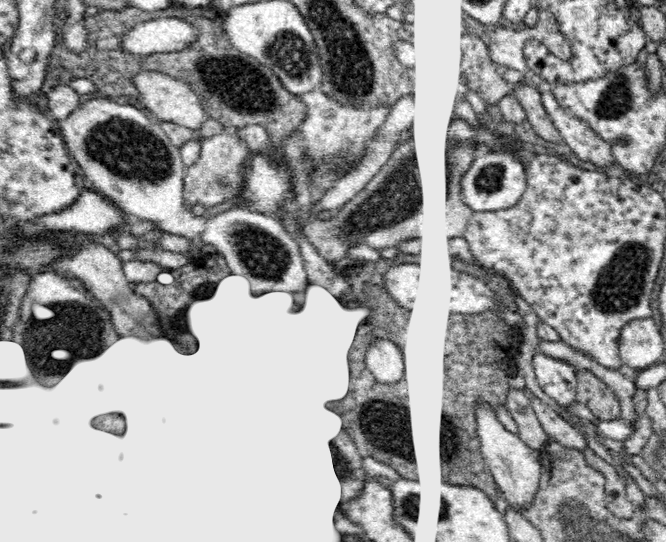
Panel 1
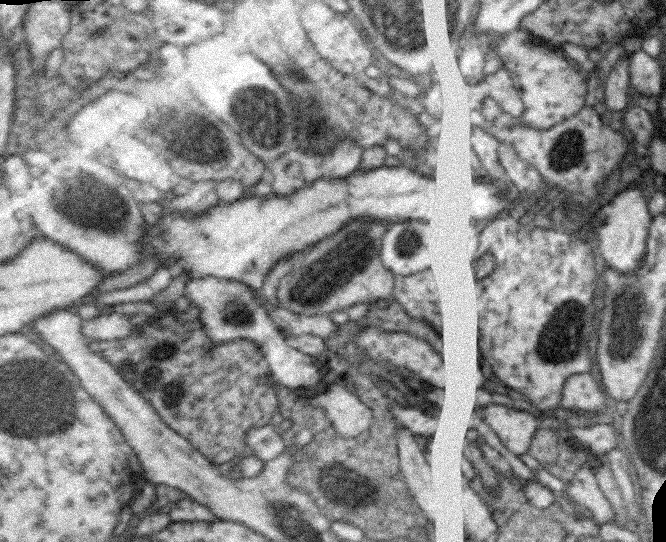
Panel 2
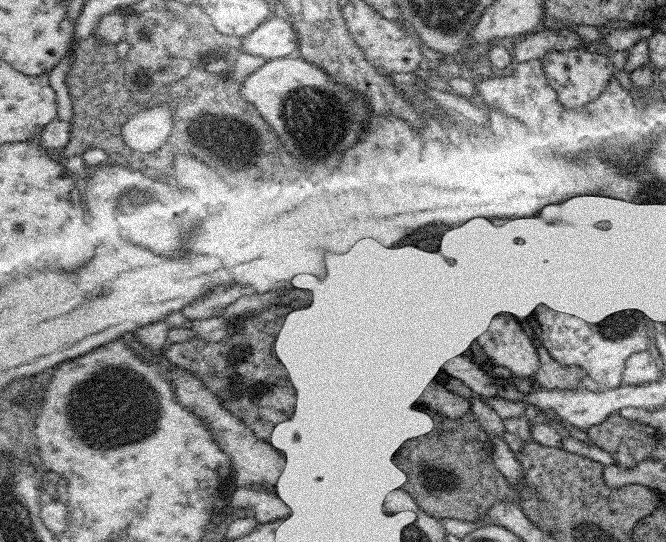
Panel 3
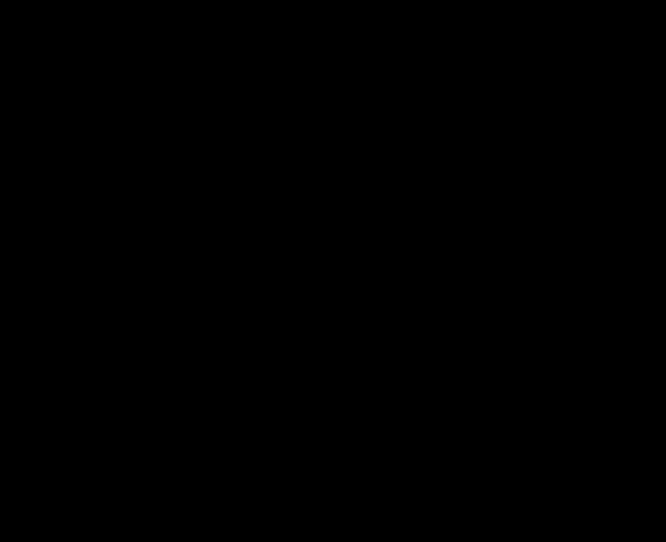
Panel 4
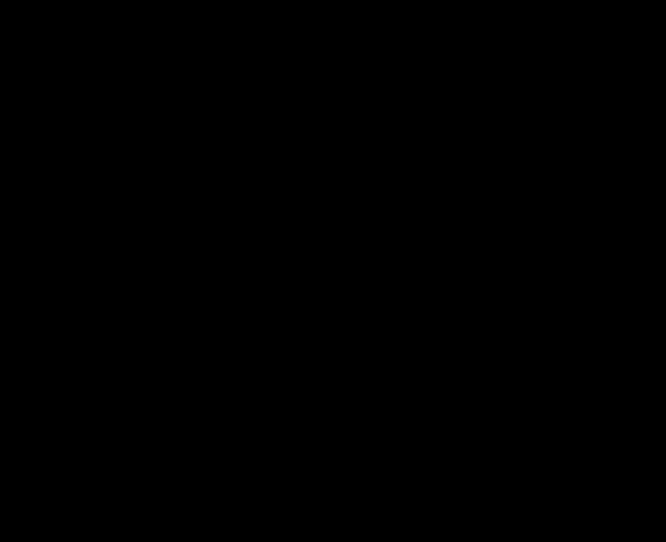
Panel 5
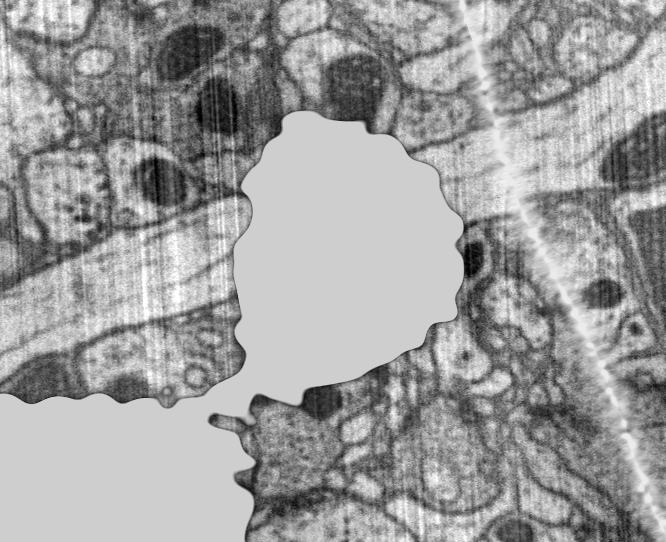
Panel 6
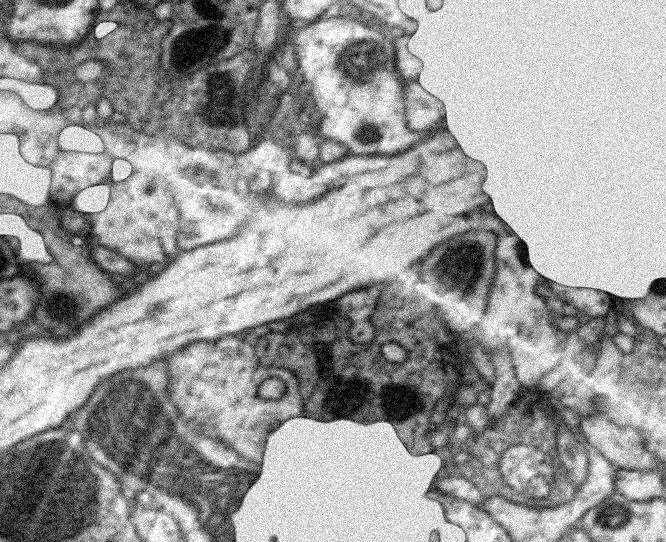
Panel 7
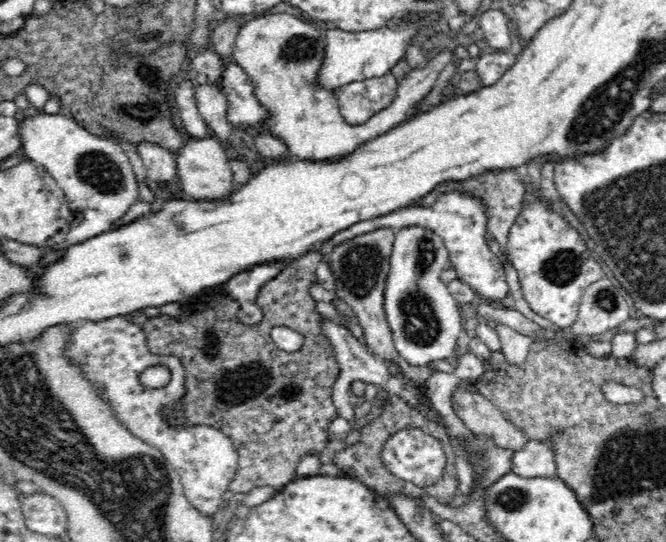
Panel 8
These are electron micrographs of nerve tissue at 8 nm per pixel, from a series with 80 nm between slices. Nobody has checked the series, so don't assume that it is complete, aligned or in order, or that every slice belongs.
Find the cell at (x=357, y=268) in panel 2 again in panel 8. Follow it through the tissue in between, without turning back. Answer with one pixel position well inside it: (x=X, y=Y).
(x=361, y=266)

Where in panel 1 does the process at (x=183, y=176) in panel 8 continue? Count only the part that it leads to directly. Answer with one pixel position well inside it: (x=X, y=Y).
(x=171, y=98)

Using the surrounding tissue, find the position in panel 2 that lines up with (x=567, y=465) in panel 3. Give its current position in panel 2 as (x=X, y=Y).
(x=504, y=481)

